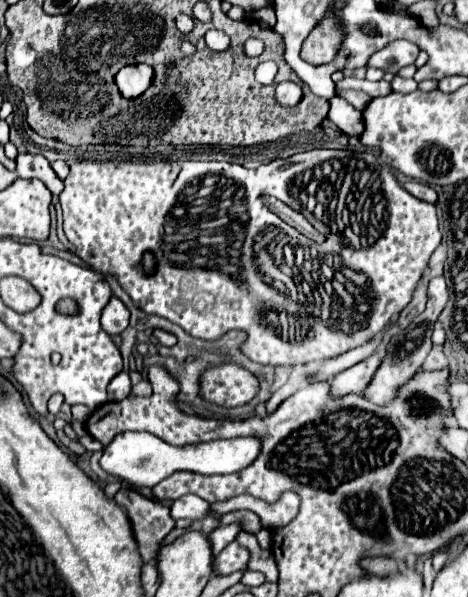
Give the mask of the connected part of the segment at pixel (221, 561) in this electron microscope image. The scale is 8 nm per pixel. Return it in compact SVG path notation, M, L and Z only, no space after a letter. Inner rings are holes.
M238 542L228 544L228 548L224 548L224 552L220 552L220 556L216 558L216 568L220 574L232 574L232 572L240 572L248 568L248 560L250 560L250 552L240 546Z

